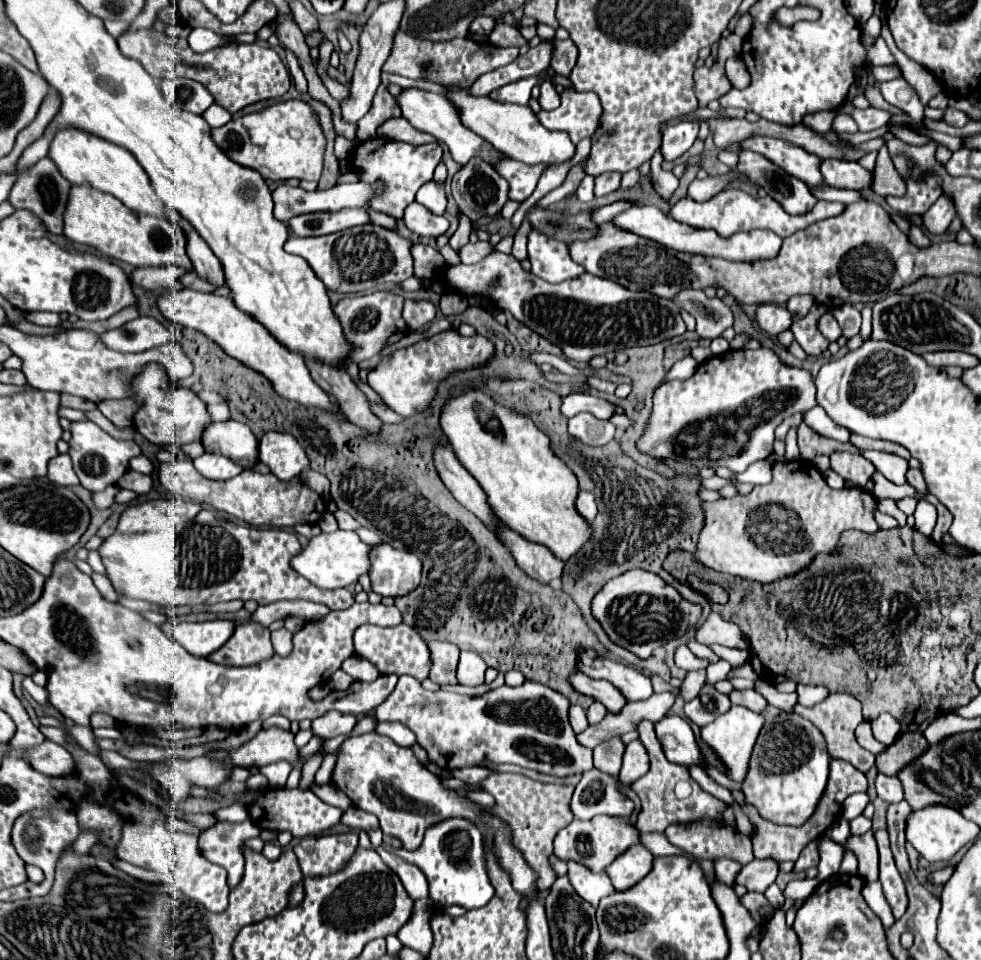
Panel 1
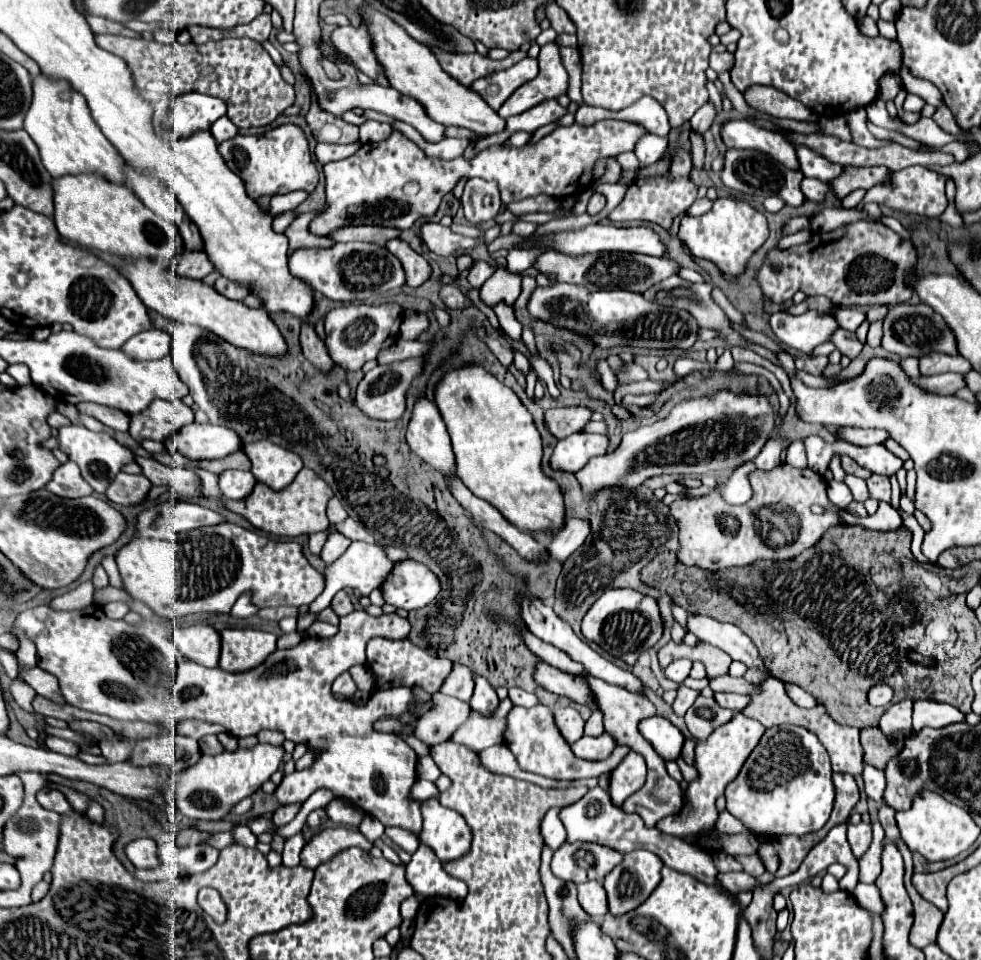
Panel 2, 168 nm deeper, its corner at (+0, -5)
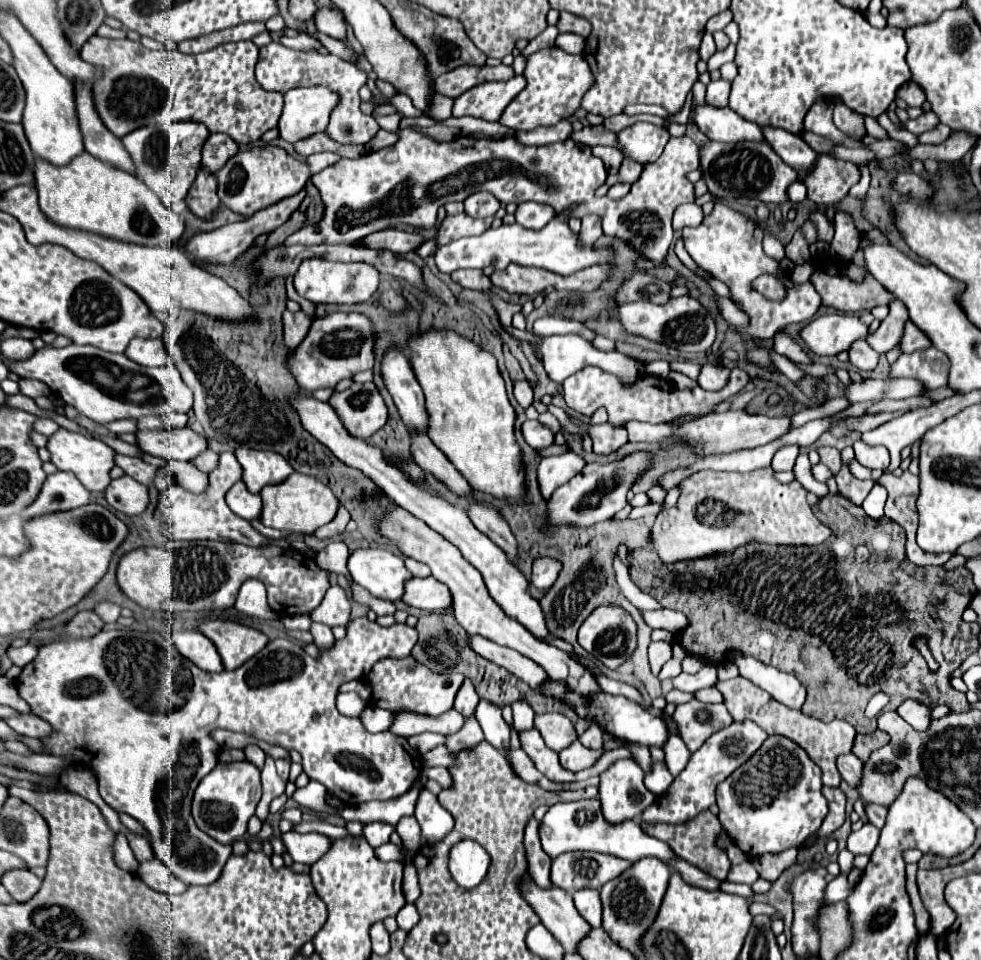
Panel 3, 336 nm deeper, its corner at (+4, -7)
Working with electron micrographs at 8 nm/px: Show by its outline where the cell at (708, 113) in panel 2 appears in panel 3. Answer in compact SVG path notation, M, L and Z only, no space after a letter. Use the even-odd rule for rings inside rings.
M724 79L712 81L706 91L706 103L714 107L724 107L728 105L728 95L730 95L730 81L724 81Z

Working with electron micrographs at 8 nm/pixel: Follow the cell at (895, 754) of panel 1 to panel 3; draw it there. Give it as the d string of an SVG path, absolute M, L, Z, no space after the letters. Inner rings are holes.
M876 729L874 733L868 733L868 735L856 735L854 739L854 747L852 747L852 753L860 759L860 761L866 761L870 757L872 751L876 751L878 747L886 745L888 741L888 733Z

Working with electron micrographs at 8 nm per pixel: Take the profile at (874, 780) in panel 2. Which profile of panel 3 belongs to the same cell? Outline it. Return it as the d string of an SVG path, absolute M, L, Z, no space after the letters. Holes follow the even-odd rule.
M846 753L846 755L840 755L836 759L836 767L840 771L840 777L850 783L850 787L856 787L860 777L862 777L862 761L854 755L854 753Z

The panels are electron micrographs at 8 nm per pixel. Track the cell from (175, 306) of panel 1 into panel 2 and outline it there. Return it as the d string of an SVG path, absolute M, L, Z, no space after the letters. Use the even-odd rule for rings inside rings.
M130 261L122 273L128 277L144 305L170 321L202 327L218 337L224 337L226 343L242 347L250 353L258 353L262 357L284 357L288 351L280 329L264 309L250 309L240 301L230 301L202 281L178 277L166 265L160 265L156 261Z

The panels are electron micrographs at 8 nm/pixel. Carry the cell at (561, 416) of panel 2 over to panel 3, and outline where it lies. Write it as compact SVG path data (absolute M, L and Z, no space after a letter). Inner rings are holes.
M524 421L522 423L522 435L524 441L532 447L532 449L542 449L552 445L554 435L550 433L548 427L544 427L540 421Z

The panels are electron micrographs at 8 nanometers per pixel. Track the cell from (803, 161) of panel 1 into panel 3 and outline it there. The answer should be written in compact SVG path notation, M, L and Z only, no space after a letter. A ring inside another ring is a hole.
M708 103L696 105L692 111L692 121L712 141L764 141L760 127L742 119L730 107L712 107Z

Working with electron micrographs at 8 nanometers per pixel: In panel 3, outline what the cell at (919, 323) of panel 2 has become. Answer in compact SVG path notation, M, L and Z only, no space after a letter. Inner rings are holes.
M908 321L908 323L906 323L906 329L904 329L904 339L902 339L900 345L902 345L904 353L912 353L912 351L930 347L932 343L930 343L930 339L928 339L912 321Z

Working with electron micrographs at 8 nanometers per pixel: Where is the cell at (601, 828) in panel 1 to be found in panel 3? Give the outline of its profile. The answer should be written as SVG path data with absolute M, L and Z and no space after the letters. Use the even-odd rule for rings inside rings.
M566 853L560 855L552 861L552 883L568 893L580 891L580 889L600 889L604 883L608 883L610 879L616 879L618 875L622 875L622 871L626 871L626 867L632 867L630 861L612 857L612 855L602 855L602 853Z

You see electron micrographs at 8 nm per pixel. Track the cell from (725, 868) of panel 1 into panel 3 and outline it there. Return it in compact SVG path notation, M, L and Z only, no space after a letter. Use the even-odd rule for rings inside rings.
M744 861L740 865L734 865L730 869L730 875L728 875L728 881L734 881L734 883L746 883L746 885L752 885L756 879L758 879L758 871L754 869L754 865L750 861Z

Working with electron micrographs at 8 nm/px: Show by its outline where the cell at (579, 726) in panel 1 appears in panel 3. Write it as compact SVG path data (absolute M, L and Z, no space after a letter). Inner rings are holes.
M562 713L536 715L534 717L534 729L540 731L540 735L546 741L546 745L550 749L554 749L556 753L566 749L572 741L578 739L572 721L568 717L564 717Z

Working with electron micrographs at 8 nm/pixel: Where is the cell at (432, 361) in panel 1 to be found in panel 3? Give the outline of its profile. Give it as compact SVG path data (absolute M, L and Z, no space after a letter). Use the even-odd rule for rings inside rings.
M352 383L328 401L352 437L368 441L388 419L388 409L374 383Z

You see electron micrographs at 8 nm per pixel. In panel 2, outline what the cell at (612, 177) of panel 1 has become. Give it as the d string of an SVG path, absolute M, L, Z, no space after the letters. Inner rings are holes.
M594 193L590 197L590 203L588 203L588 213L596 215L596 213L600 213L604 209L604 205L606 205L606 197L602 193Z

